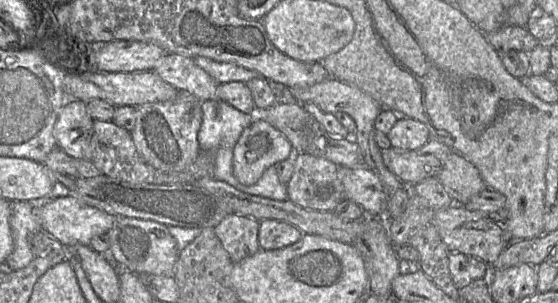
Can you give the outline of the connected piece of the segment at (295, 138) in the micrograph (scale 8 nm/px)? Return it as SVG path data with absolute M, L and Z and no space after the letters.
M276 103L266 109L256 109L251 114L253 119L261 119L280 131L298 153L305 153L305 127L310 116L302 104Z

